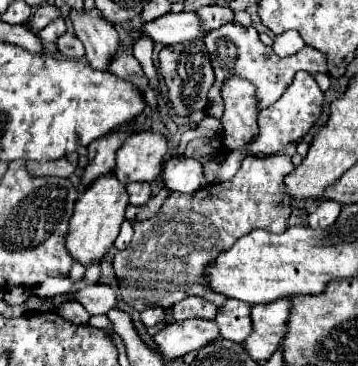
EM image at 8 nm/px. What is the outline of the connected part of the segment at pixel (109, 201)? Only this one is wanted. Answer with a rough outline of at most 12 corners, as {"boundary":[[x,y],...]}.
{"boundary":[[115,172],[75,202],[69,254],[101,260],[125,220],[129,194]]}

